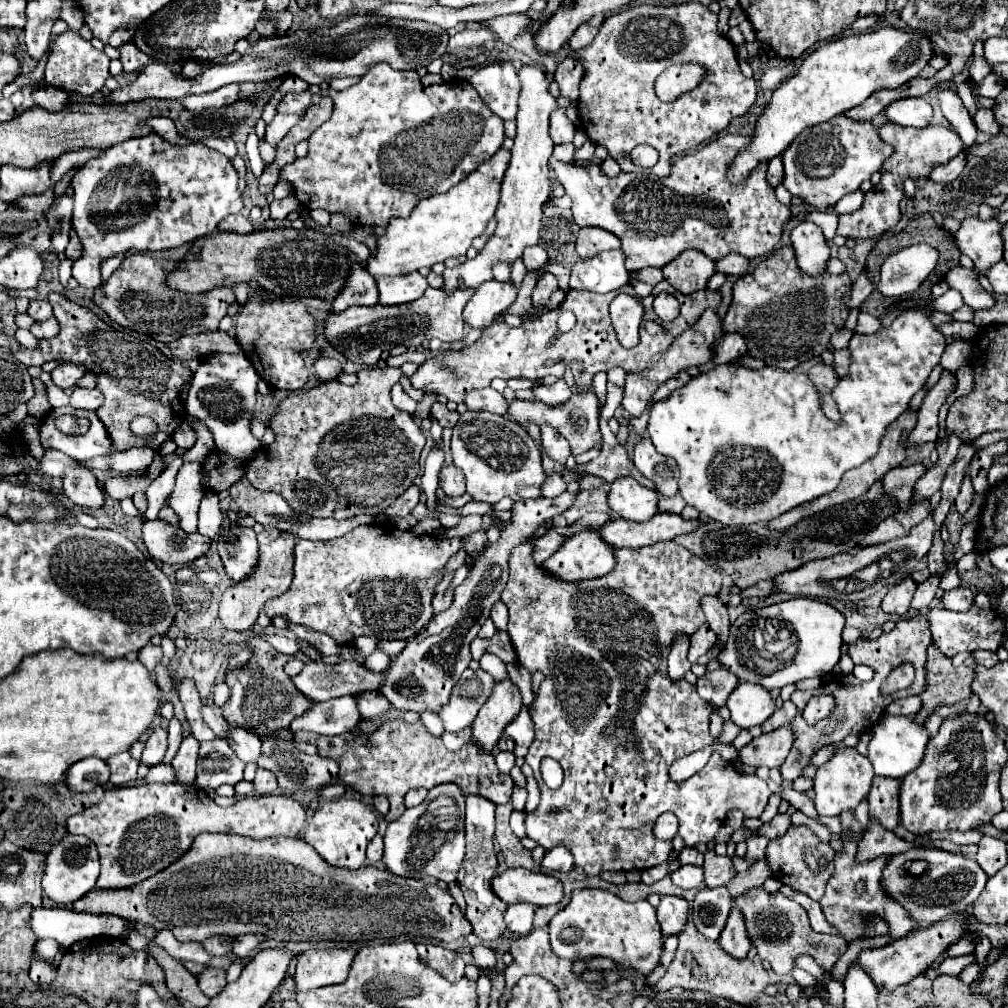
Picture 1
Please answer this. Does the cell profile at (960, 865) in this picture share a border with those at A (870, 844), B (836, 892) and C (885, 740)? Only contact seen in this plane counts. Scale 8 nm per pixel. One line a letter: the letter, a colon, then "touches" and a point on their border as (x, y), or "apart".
A: touches (909, 850)
B: touches (895, 899)
C: apart

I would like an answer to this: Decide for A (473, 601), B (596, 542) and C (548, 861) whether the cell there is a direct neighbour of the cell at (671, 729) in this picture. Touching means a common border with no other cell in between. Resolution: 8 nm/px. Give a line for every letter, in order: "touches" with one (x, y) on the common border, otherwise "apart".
A: touches (508, 566)
B: touches (578, 581)
C: touches (567, 849)

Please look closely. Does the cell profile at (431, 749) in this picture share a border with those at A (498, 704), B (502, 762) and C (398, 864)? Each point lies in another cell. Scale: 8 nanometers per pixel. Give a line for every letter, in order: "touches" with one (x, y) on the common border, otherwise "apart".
A: touches (481, 750)
B: touches (497, 766)
C: touches (451, 783)

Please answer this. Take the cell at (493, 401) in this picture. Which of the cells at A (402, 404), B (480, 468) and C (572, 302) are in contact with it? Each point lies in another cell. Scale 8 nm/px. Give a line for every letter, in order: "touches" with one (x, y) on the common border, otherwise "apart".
A: apart
B: touches (487, 411)
C: touches (474, 389)

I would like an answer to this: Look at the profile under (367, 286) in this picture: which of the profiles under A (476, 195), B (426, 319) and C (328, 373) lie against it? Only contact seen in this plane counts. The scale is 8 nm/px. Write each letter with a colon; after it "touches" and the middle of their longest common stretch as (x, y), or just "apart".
A: touches (367, 271)
B: touches (355, 305)
C: apart

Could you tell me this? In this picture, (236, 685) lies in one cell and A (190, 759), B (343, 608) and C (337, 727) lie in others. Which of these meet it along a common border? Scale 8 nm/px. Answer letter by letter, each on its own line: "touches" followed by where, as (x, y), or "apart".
A: apart
B: apart
C: touches (300, 715)

